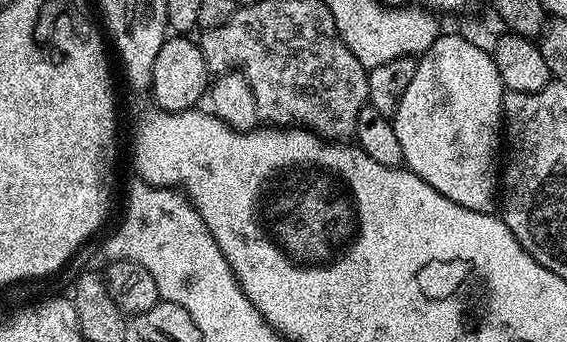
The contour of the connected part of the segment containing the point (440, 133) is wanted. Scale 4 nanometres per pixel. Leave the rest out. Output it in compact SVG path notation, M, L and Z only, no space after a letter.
M442 34L438 36L436 42L417 60L415 78L411 78L411 86L407 86L407 90L403 90L399 110L391 118L395 126L395 135L399 138L399 146L403 146L404 167L408 168L410 172L414 172L419 178L423 178L423 182L427 182L427 186L439 190L439 194L443 194L443 198L451 198L451 202L455 202L467 210L492 213L499 200L499 160L497 164L497 151L500 148L502 151L503 148L501 103L506 91L507 89L499 78L499 70L495 66L490 53L484 52L471 42L467 42L460 34L453 34L453 36Z

